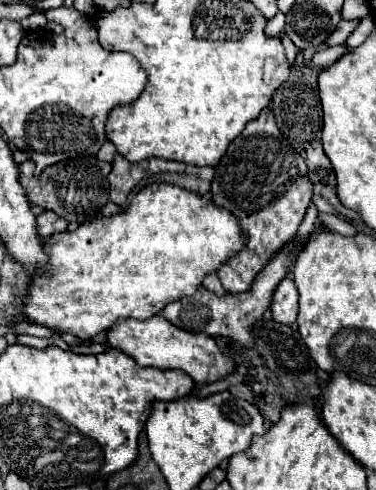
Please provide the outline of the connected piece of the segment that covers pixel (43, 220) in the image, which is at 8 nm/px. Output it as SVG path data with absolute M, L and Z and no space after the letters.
M42 211L38 217L36 217L36 221L38 221L38 237L44 241L44 239L48 239L52 233L56 233L56 231L64 231L66 229L66 221L64 219L60 219L54 211Z

